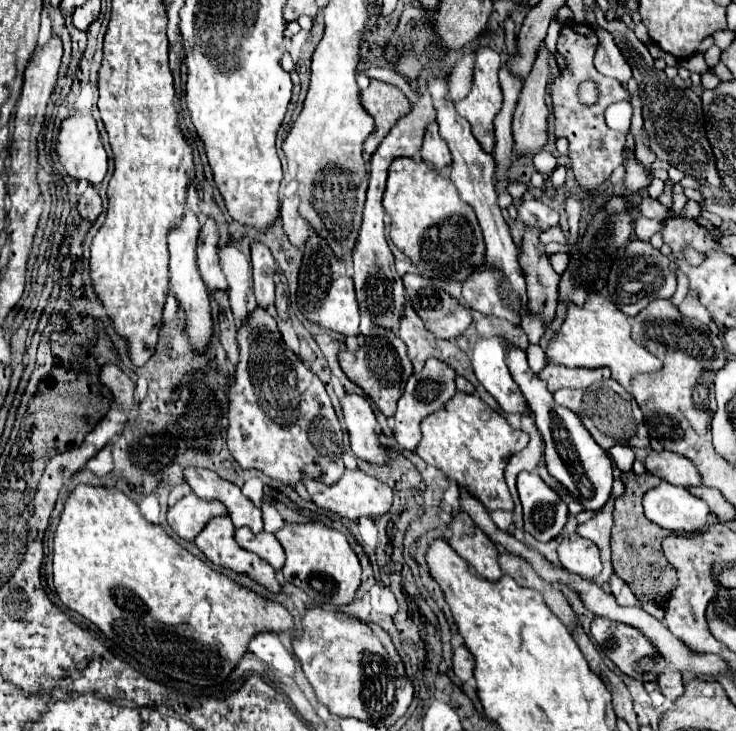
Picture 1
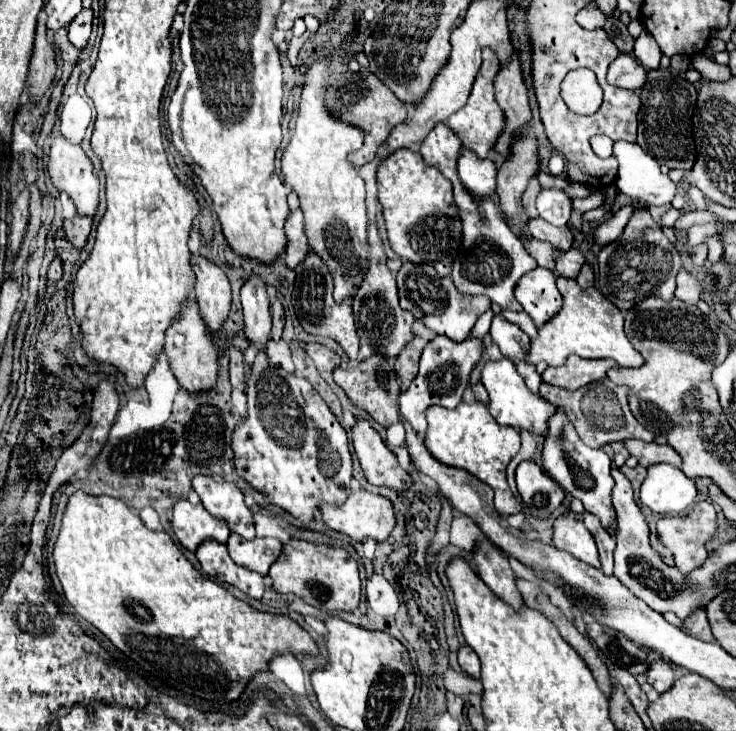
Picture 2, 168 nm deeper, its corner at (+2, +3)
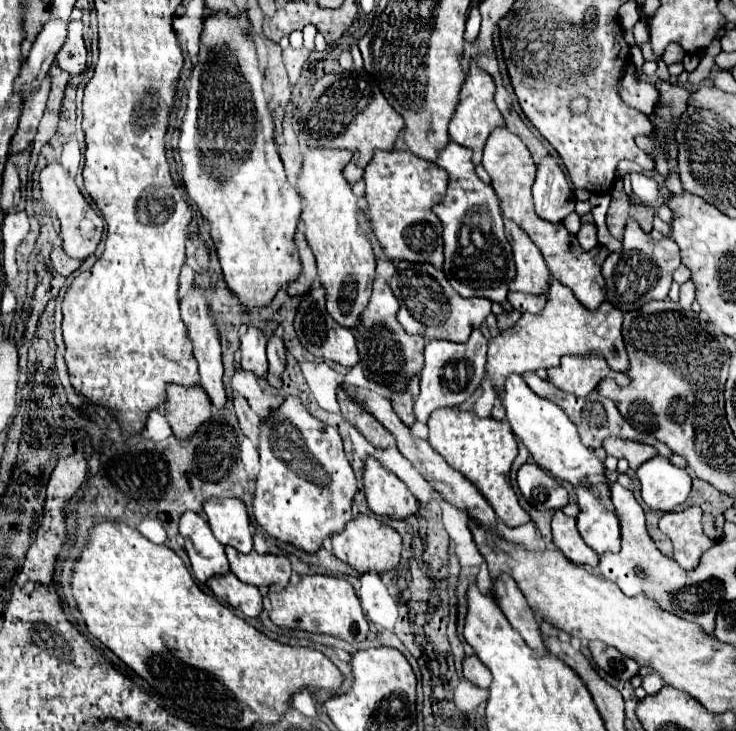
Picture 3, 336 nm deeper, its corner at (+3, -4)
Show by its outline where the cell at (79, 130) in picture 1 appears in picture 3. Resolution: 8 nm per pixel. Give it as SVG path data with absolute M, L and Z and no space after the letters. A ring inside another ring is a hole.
M50 163L40 171L40 189L42 189L42 199L56 213L56 217L60 221L60 235L62 235L64 253L72 259L84 261L98 247L98 241L102 237L102 227L104 227L102 219L90 209L88 201L82 197L80 189L76 187L74 177L58 163Z

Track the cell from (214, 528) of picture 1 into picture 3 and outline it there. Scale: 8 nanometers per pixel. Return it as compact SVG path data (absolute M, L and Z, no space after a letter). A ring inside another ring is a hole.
M234 573L216 575L208 579L206 585L218 599L230 603L234 609L240 609L246 617L252 617L252 619L260 617L264 609L264 601L258 587L242 583Z

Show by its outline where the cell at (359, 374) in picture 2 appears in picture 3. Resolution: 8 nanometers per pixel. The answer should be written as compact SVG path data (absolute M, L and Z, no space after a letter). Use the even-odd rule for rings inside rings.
M338 391L338 403L344 419L348 419L374 447L388 449L396 445L396 439L392 439L392 435L388 435L388 431L384 431L384 427L380 427L380 423L372 419L372 415L368 415L366 411L360 411L356 403L348 403L348 399L344 399L344 391Z

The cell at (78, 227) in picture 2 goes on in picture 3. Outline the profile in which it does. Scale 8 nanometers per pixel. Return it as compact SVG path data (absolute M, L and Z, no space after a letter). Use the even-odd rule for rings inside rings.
M56 247L52 253L50 253L50 261L52 261L52 269L56 273L60 273L62 277L70 277L78 267L80 267L80 261L78 259L68 259L62 251L62 247Z

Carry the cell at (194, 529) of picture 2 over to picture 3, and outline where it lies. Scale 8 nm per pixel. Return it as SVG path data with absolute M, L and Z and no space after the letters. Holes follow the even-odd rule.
M188 511L180 517L180 535L184 537L184 549L190 557L192 571L200 583L210 577L226 575L230 571L224 547L216 543L204 515Z

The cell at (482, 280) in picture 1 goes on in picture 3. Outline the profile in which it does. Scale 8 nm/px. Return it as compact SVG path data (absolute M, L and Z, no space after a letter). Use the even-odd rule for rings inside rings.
M448 143L436 161L450 175L446 197L432 207L444 227L444 275L462 297L486 297L490 301L504 303L508 283L516 275L512 249L504 235L496 193L490 185L478 179L470 159L472 151L460 147L458 143Z

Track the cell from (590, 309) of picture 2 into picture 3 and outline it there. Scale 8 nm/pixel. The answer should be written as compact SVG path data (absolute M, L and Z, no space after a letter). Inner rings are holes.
M552 281L548 289L546 307L540 313L536 315L522 313L520 321L514 327L498 331L498 335L488 339L486 375L490 377L496 393L502 395L504 381L510 373L526 373L536 371L540 367L550 369L556 367L566 353L586 355L594 351L604 355L610 369L626 371L628 357L620 327L622 327L622 311L618 307L604 301L596 311L588 311L578 303L578 299L568 291L568 287Z

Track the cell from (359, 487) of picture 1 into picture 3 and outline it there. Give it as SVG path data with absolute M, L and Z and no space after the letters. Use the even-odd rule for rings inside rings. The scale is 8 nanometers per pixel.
M358 515L356 519L352 519L340 535L332 537L332 545L334 545L334 555L346 565L350 565L354 571L358 571L360 575L368 571L374 571L378 575L388 573L400 565L400 553L402 553L400 535L372 515Z

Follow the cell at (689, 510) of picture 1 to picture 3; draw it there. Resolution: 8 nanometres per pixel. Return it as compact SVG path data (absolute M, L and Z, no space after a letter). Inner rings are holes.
M660 455L644 461L636 469L636 477L642 483L644 503L654 511L678 509L688 499L692 489L690 473Z

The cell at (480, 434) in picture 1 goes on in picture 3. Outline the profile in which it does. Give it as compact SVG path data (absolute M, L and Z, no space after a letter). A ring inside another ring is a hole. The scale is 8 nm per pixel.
M436 409L428 419L428 429L428 443L432 449L436 449L450 467L460 471L484 495L484 499L508 527L518 527L530 521L530 515L522 509L510 485L510 467L518 455L518 447L506 421L496 421L492 417L482 419L472 411Z

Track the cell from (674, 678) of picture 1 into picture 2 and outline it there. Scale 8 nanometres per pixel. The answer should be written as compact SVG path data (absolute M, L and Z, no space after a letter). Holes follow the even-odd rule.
M661 658L653 660L653 664L649 664L647 682L649 682L649 684L651 684L659 694L667 692L667 690L673 686L675 676L677 676L675 670L673 670L665 660L661 660Z

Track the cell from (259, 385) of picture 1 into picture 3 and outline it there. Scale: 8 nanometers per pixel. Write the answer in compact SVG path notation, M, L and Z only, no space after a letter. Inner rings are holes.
M288 397L288 399L272 413L272 417L262 423L262 433L260 433L260 475L258 475L258 479L256 479L256 489L254 489L254 515L256 515L258 525L260 525L266 533L270 533L272 537L276 537L276 539L282 541L282 543L290 543L290 545L294 545L294 547L298 547L298 549L302 549L302 551L306 551L306 553L316 553L316 551L322 547L322 543L324 543L326 537L332 537L332 535L340 533L340 531L344 529L344 525L352 519L352 497L354 497L354 493L356 493L356 477L354 477L352 467L350 467L350 463L348 463L346 455L344 455L342 439L340 439L338 431L336 431L334 427L330 427L330 425L324 425L324 423L318 421L316 417L312 417L312 415L306 411L306 407L302 405L302 401L300 401L298 397Z

